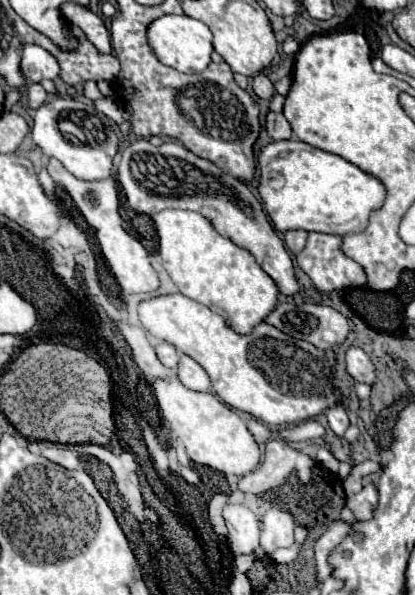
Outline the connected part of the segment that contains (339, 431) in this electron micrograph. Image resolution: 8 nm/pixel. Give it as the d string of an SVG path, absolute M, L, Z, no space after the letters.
M338 401L334 407L326 409L326 417L328 417L330 429L332 429L338 437L342 437L342 435L344 435L344 431L346 431L346 427L350 425L350 423L348 423L348 415L346 415L346 411L344 411L342 401Z

